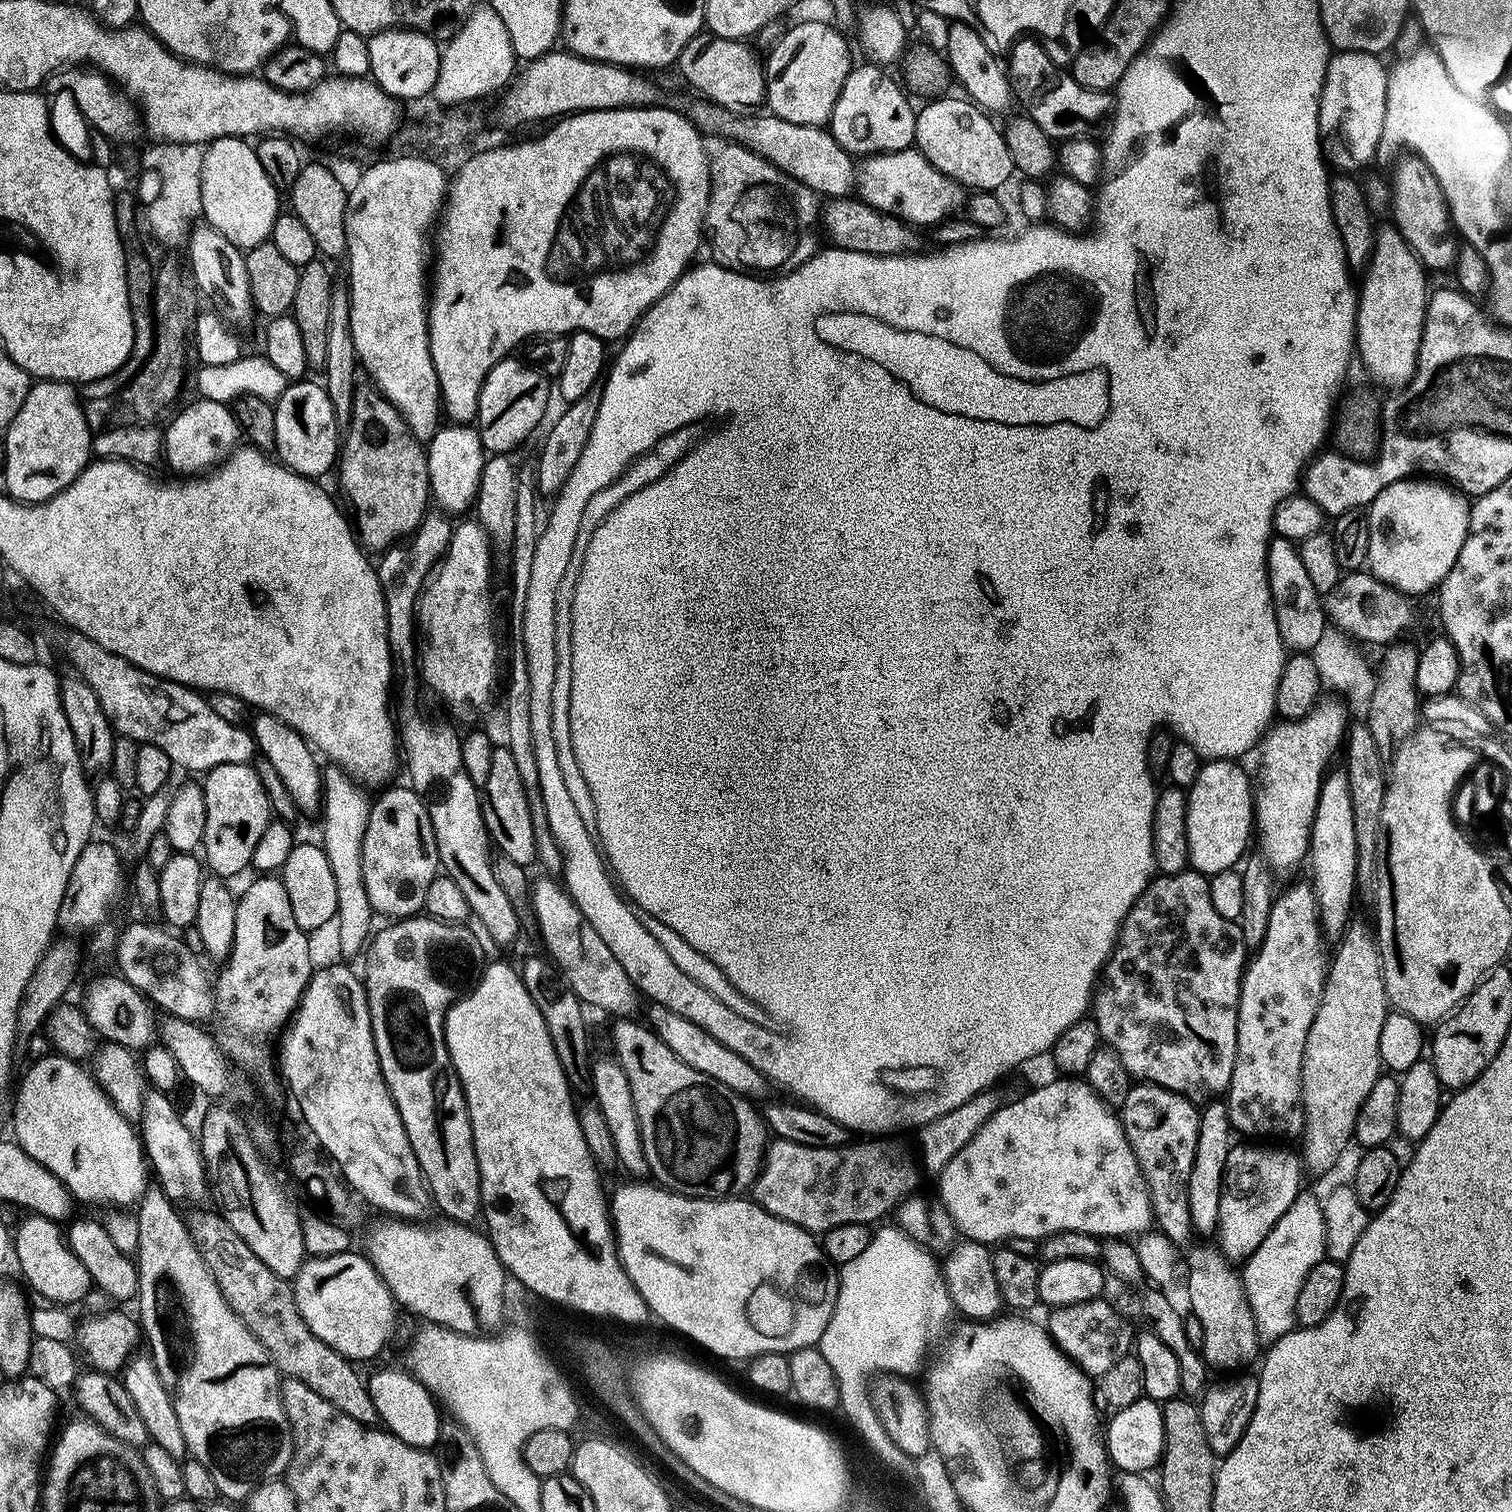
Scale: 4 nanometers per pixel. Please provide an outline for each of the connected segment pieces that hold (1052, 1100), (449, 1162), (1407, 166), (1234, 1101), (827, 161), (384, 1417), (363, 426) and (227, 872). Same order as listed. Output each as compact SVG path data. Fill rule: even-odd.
M1057 1079L1034 1089L1033 1092L1026 1093L1018 1100L1010 1101L1009 1104L1008 1101L1001 1103L999 1110L986 1122L986 1126L982 1126L982 1130L978 1130L978 1134L974 1134L974 1138L970 1138L970 1142L966 1142L966 1146L962 1146L962 1150L958 1150L958 1154L954 1154L950 1162L946 1162L946 1170L942 1170L938 1178L938 1185L940 1184L938 1195L946 1210L950 1210L950 1218L954 1218L956 1231L963 1239L987 1246L1000 1246L1010 1238L1041 1241L1045 1236L1053 1236L1062 1230L1078 1230L1082 1234L1101 1238L1136 1238L1132 1236L1146 1231L1148 1227L1150 1229L1153 1227L1152 1203L1148 1197L1148 1187L1134 1158L1134 1150L1124 1133L1124 1125L1120 1123L1120 1117L1114 1111L1113 1105L1105 1102L1083 1079Z
M427 914L397 919L389 924L392 924L389 928L382 929L380 933L377 931L371 937L366 955L363 957L365 960L364 970L362 969L364 988L368 992L369 1014L372 1019L378 1062L398 1114L401 1115L410 1146L417 1156L424 1183L431 1192L433 1205L437 1209L441 1208L448 1215L445 1217L449 1221L472 1222L472 1219L475 1216L477 1219L482 1212L480 1167L476 1161L464 1087L460 1085L460 1079L454 1070L444 1041L444 1019L454 1003L454 997L461 991L460 983L464 980L464 968L468 972L477 971L476 959L480 956L480 944L476 941L474 933L466 933L463 956L460 953L460 935L466 930L465 925L447 924Z
M1411 154L1401 155L1395 161L1392 170L1393 172L1390 172L1391 223L1401 232L1402 238L1412 248L1414 255L1421 261L1425 269L1451 269L1456 260L1458 240L1455 235L1452 237L1448 233L1448 228L1453 227L1453 222L1448 214L1448 203L1442 186L1438 182L1438 178L1434 178L1434 170L1430 170L1430 166L1426 166L1422 157Z
M1304 882L1304 884L1296 884L1293 888L1288 888L1284 893L1282 891L1275 897L1272 904L1272 909L1270 910L1269 925L1266 926L1266 936L1265 940L1262 942L1259 949L1257 949L1251 958L1247 961L1246 967L1244 969L1244 976L1240 980L1240 1005L1238 1006L1238 1042L1236 1043L1236 1061L1234 1062L1234 1074L1230 1078L1228 1083L1228 1091L1226 1093L1226 1103L1228 1106L1228 1117L1232 1123L1233 1129L1237 1133L1240 1132L1241 1137L1244 1138L1260 1138L1256 1136L1296 1136L1299 1137L1304 1130L1304 1101L1301 1100L1300 1095L1302 1094L1302 1058L1304 1057L1304 1051L1306 1050L1306 1038L1310 1034L1310 1026L1314 1022L1314 1018L1318 1014L1318 1006L1322 1002L1322 994L1324 993L1324 986L1328 983L1328 965L1330 963L1330 948L1328 952L1329 945L1326 943L1326 937L1323 928L1320 927L1320 911L1318 910L1318 902L1316 901L1316 895L1312 893L1311 883Z
M692 98L686 107L686 115L695 128L705 137L725 136L725 141L740 144L743 148L748 148L751 152L757 152L766 162L778 166L786 174L798 178L798 182L805 184L810 191L819 194L824 198L835 198L837 196L847 196L856 186L856 169L852 153L847 152L833 138L831 131L827 127L817 126L815 124L799 124L798 122L786 122L786 118L778 118L771 114L756 117L756 114L737 114L728 109L713 104L711 101L703 98Z
M380 1368L372 1377L367 1377L368 1393L374 1402L374 1410L380 1415L380 1424L410 1446L435 1449L440 1444L442 1419L442 1413L436 1409L437 1397L411 1372L400 1368Z
M364 382L364 385L357 387L352 394L352 414L346 421L348 433L343 433L342 447L338 452L338 472L340 468L340 492L344 495L343 503L345 505L352 504L352 512L350 511L350 520L354 525L354 531L363 547L369 553L383 553L385 548L392 547L393 544L403 541L405 538L415 532L416 527L424 520L424 515L430 510L430 489L428 486L428 454L425 445L414 438L414 434L406 426L406 422L402 418L402 414L398 414L398 410L388 401L385 396L371 383Z
M251 763L214 766L203 777L202 787L206 798L203 863L211 875L236 876L251 865L254 846L262 838L262 830L266 830L270 819L268 796Z

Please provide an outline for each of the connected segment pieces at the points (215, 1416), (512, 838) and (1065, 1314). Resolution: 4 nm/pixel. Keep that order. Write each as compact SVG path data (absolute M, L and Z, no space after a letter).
M158 1186L145 1187L144 1195L140 1197L138 1207L134 1212L138 1222L138 1246L134 1253L134 1259L136 1271L140 1273L140 1287L138 1289L140 1316L138 1315L138 1323L146 1344L148 1340L149 1349L147 1348L147 1351L156 1363L156 1369L162 1378L162 1386L166 1386L166 1390L174 1402L174 1414L178 1414L178 1422L182 1425L182 1438L186 1438L186 1446L191 1459L206 1466L206 1470L214 1478L219 1495L225 1501L237 1502L236 1500L240 1500L240 1502L244 1502L247 1501L248 1495L262 1482L283 1477L287 1473L288 1463L292 1457L292 1427L286 1418L286 1410L282 1406L282 1398L280 1397L282 1377L272 1365L272 1359L266 1350L266 1346L262 1346L262 1342L258 1342L258 1338L254 1338L254 1334L250 1334L250 1330L242 1322L242 1318L238 1318L238 1314L234 1314L234 1310L230 1310L226 1298L222 1298L222 1290L218 1290L218 1286L206 1266L204 1256L201 1255L200 1249L197 1248L192 1236L189 1235L185 1219L182 1216L180 1218L176 1212L179 1212L177 1205L165 1196L162 1189Z
M497 746L490 765L490 775L482 785L480 813L484 815L484 829L488 831L489 841L499 855L510 861L528 866L536 860L533 825L530 818L530 805L526 800L525 787L511 750L506 746Z
M1096 1297L1086 1303L1051 1309L1047 1314L1046 1327L1052 1340L1063 1350L1064 1355L1093 1378L1101 1378L1122 1357L1129 1355L1134 1344L1134 1331L1129 1319L1123 1318L1112 1303Z

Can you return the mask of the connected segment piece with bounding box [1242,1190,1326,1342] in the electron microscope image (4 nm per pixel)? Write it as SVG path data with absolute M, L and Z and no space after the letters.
M1302 1190L1290 1202L1290 1210L1274 1222L1274 1230L1262 1238L1262 1246L1254 1250L1254 1254L1249 1260L1243 1261L1242 1279L1246 1298L1250 1302L1250 1310L1254 1314L1256 1329L1260 1335L1261 1341L1271 1342L1282 1338L1293 1328L1297 1327L1296 1322L1296 1303L1298 1302L1298 1290L1302 1290L1302 1282L1306 1282L1306 1274L1318 1266L1318 1262L1325 1259L1324 1247L1326 1246L1326 1222L1324 1221L1324 1206L1321 1197L1315 1196L1308 1190Z

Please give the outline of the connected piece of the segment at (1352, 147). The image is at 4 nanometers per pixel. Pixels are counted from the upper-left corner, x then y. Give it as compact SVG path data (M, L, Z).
M1335 51L1328 59L1326 78L1319 100L1319 132L1325 159L1337 167L1336 170L1352 174L1375 159L1378 142L1386 114L1387 65L1382 64L1375 53L1366 51Z

